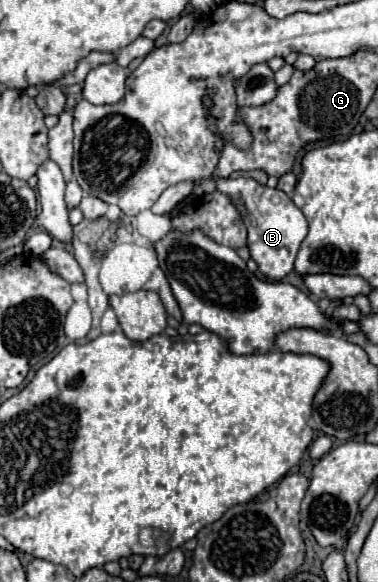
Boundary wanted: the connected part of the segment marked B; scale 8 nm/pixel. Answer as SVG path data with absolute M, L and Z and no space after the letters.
M216 177L216 187L222 193L228 193L244 215L248 229L248 249L252 259L258 263L260 271L270 279L284 279L294 269L294 259L302 239L308 233L308 221L304 213L292 203L292 199L280 191L270 189L268 185L260 185L254 179L238 177L238 179L222 179Z

